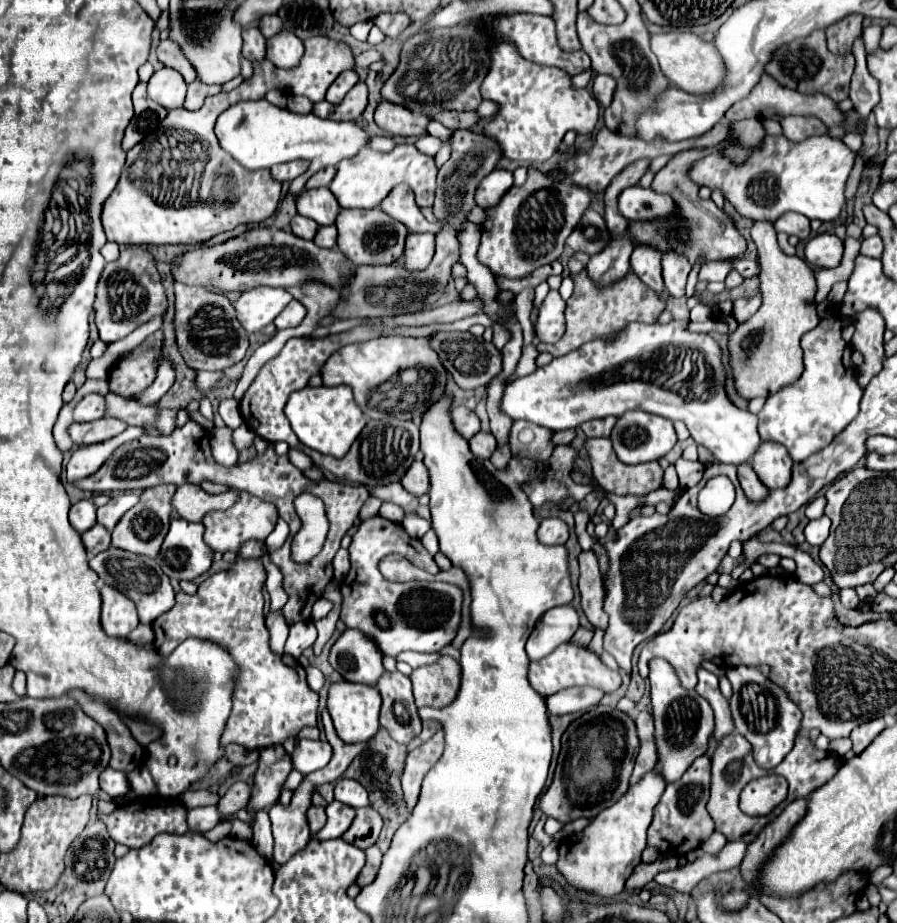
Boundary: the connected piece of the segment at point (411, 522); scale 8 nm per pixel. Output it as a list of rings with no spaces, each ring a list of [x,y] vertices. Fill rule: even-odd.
[[[407,513],[405,519],[403,519],[403,529],[405,529],[411,537],[421,539],[421,537],[431,529],[431,523],[425,521],[425,519],[421,519],[421,517],[417,517],[415,513]]]

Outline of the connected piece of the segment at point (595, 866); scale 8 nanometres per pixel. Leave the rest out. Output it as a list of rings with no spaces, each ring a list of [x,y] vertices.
[[[655,769],[647,773],[637,785],[629,787],[629,791],[613,807],[603,809],[581,833],[567,837],[567,841],[563,839],[559,843],[557,871],[563,875],[567,885],[601,897],[619,895],[627,877],[641,863],[641,851],[647,845],[645,837],[653,817],[653,807],[659,803],[663,791],[665,781]]]

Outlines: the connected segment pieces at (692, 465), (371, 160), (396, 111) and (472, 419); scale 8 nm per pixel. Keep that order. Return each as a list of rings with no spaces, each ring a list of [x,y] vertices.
[[[679,459],[675,463],[675,469],[679,473],[679,483],[683,489],[691,487],[691,485],[697,485],[703,471],[705,471],[705,465],[699,463],[699,461],[687,461],[687,459]]]
[[[399,143],[389,153],[381,153],[365,147],[355,157],[343,159],[337,165],[337,175],[333,177],[329,189],[333,191],[333,195],[337,197],[343,209],[373,209],[399,183],[407,183],[415,191],[419,207],[433,207],[435,189],[437,189],[437,167],[433,157],[419,153],[411,143]]]
[[[381,101],[375,109],[375,123],[393,135],[423,135],[429,119],[425,115],[415,115],[407,107]]]
[[[453,407],[453,409],[451,409],[451,421],[453,421],[455,431],[457,431],[461,437],[465,437],[467,441],[469,441],[475,433],[479,433],[479,429],[481,429],[477,415],[475,415],[473,411],[469,411],[467,407]]]

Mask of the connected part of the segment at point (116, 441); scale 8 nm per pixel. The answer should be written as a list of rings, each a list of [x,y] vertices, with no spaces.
[[[127,427],[127,431],[113,437],[111,441],[87,445],[87,447],[77,447],[67,463],[67,481],[75,483],[79,479],[93,475],[119,445],[137,439],[141,433],[143,433],[143,427]]]

